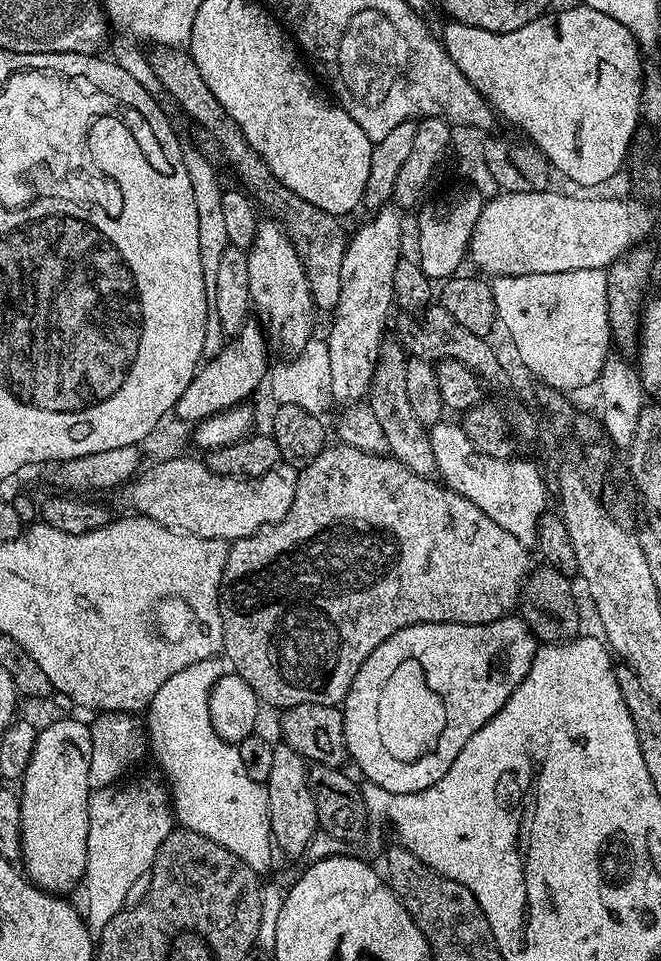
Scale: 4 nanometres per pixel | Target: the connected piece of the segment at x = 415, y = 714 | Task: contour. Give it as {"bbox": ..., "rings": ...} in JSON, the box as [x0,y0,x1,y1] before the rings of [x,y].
{"bbox":[342,614,538,792],"rings":[[[509,614],[490,623],[478,625],[452,622],[416,623],[414,626],[406,626],[394,633],[392,637],[386,638],[386,641],[375,648],[374,654],[370,654],[370,658],[366,658],[362,662],[361,668],[358,670],[342,703],[344,747],[350,760],[360,764],[363,762],[364,756],[376,756],[377,762],[385,768],[384,776],[389,780],[385,781],[387,781],[394,792],[421,792],[433,786],[434,782],[438,782],[450,770],[450,766],[453,766],[455,758],[457,758],[467,742],[470,741],[471,736],[484,727],[501,710],[509,696],[513,694],[516,687],[527,676],[538,651],[536,638],[527,624],[529,623],[523,617],[516,614]]]}

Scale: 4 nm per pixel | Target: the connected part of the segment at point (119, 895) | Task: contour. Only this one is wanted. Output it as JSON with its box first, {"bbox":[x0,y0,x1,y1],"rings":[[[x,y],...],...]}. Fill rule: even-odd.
{"bbox":[82,780,174,937],"rings":[[[132,780],[129,784],[116,782],[111,786],[97,787],[88,798],[88,858],[82,881],[84,900],[88,903],[86,923],[93,937],[103,937],[106,926],[115,916],[125,911],[127,895],[142,874],[151,871],[154,858],[162,842],[174,831],[172,804],[168,792],[152,780]]]}

